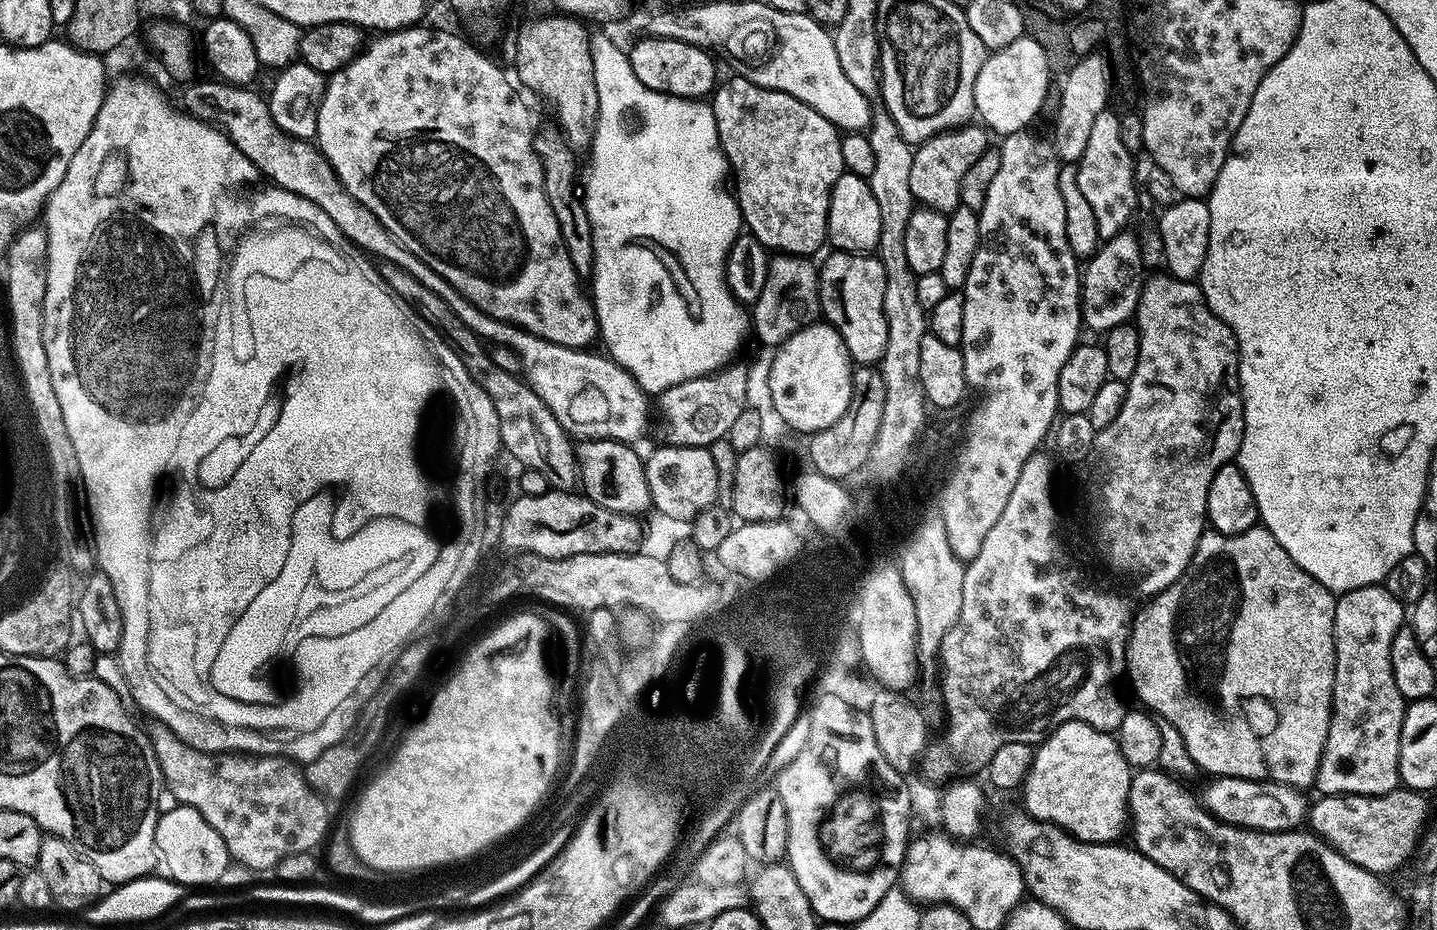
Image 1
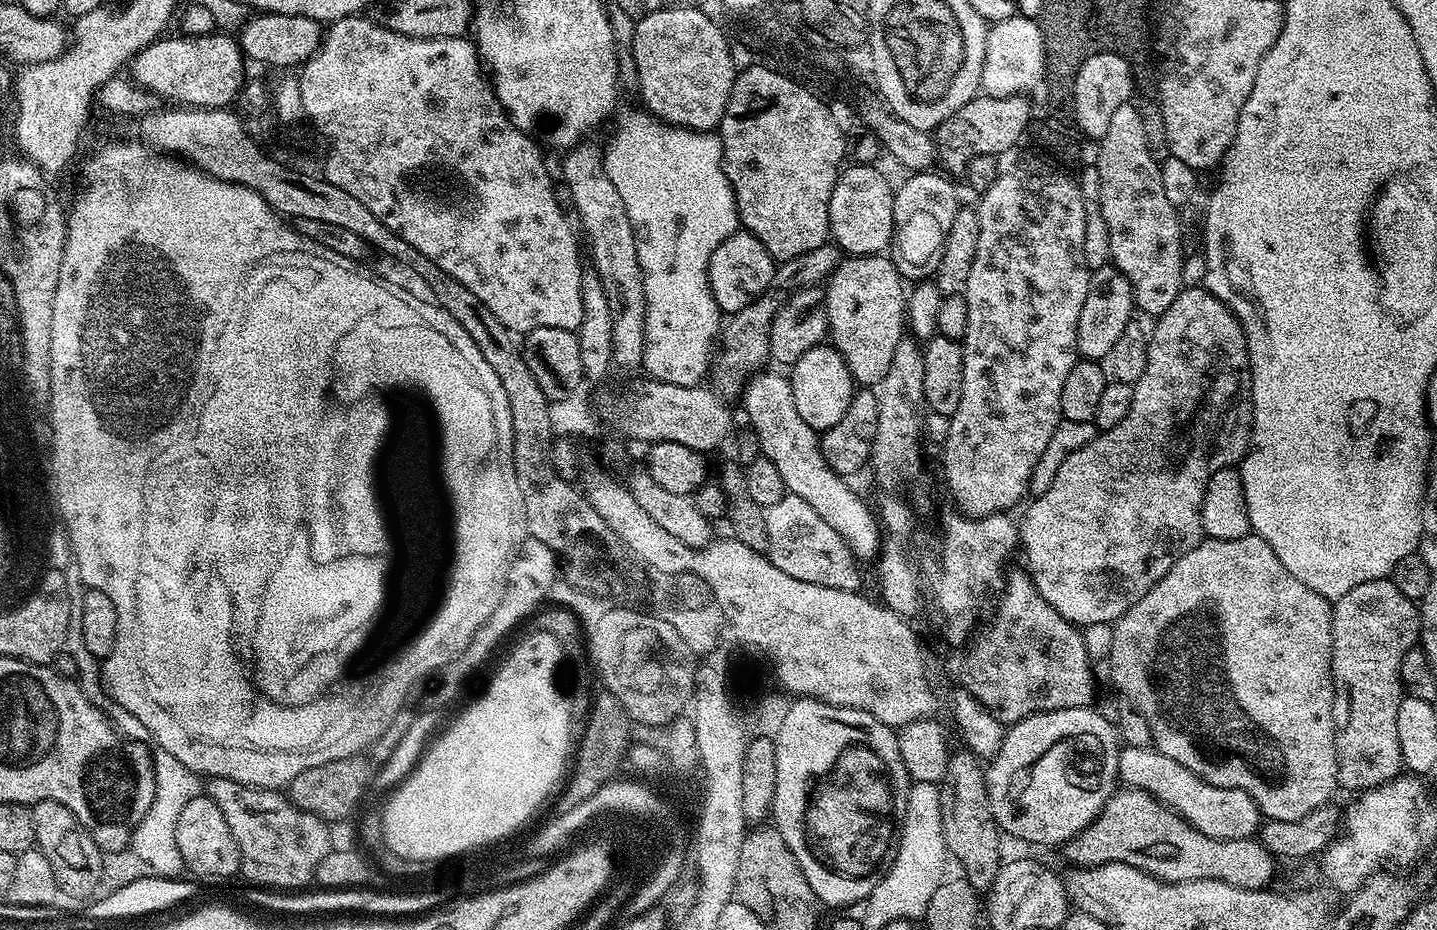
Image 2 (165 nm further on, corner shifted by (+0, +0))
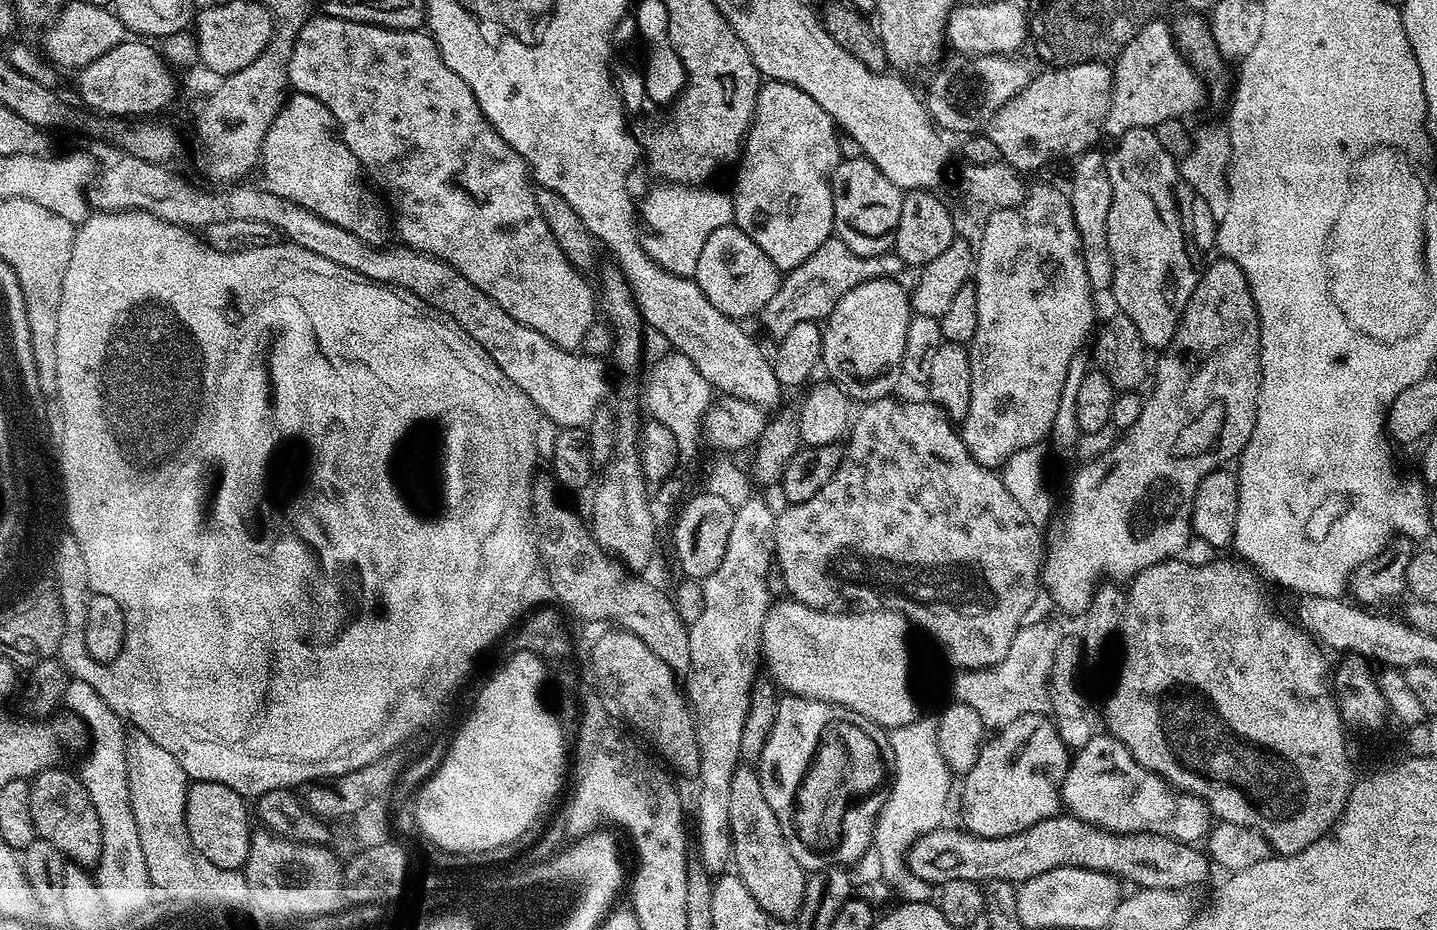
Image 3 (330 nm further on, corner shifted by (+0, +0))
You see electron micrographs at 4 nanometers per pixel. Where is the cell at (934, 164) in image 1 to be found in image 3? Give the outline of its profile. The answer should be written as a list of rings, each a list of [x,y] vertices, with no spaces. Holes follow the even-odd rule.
[[[1090,61],[1085,64],[1068,67],[1053,67],[1050,72],[1037,75],[1029,81],[1027,88],[1018,93],[986,126],[986,134],[994,146],[998,146],[1000,159],[1021,174],[1036,172],[1043,164],[1051,160],[1060,160],[1063,156],[1079,158],[1097,147],[1100,134],[1105,131],[1104,123],[1112,105],[1113,69],[1107,63]]]

